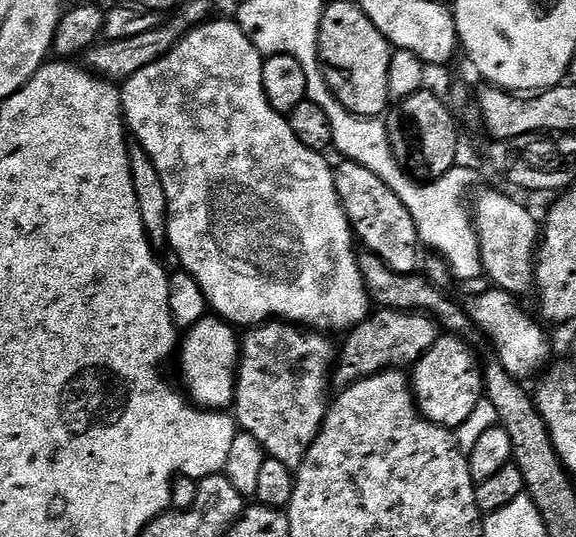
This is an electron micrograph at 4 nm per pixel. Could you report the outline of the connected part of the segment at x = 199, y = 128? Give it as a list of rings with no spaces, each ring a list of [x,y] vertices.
[[[207,21],[193,31],[187,31],[176,46],[167,55],[160,57],[160,61],[152,61],[140,73],[121,84],[122,114],[125,118],[129,134],[133,142],[138,143],[152,157],[152,165],[156,165],[156,173],[160,173],[160,182],[164,185],[164,193],[168,197],[168,225],[169,250],[174,250],[178,258],[177,266],[196,277],[196,285],[204,289],[206,306],[217,318],[238,329],[257,327],[260,323],[281,321],[301,325],[306,329],[313,329],[318,333],[335,333],[334,331],[349,332],[359,327],[372,314],[372,300],[366,291],[364,277],[360,273],[358,264],[359,252],[356,248],[356,236],[350,228],[346,211],[342,208],[340,197],[336,193],[334,172],[331,164],[326,164],[321,154],[308,149],[292,133],[287,116],[276,113],[272,105],[268,105],[268,97],[264,93],[264,77],[262,65],[264,56],[248,41],[248,37],[237,22],[214,23]]]

